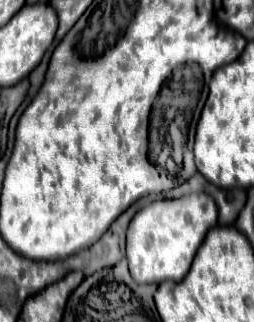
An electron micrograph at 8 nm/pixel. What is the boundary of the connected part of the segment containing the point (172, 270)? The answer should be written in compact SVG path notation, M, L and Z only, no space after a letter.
M190 194L176 200L158 200L144 206L128 226L126 258L130 274L138 284L160 284L164 280L178 282L190 270L196 250L206 232L216 226L218 208L208 194Z

